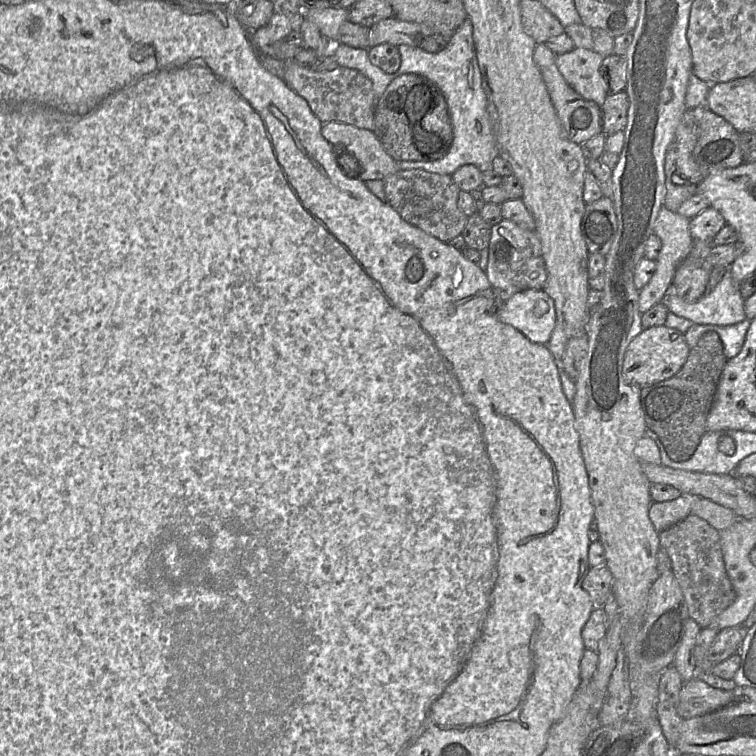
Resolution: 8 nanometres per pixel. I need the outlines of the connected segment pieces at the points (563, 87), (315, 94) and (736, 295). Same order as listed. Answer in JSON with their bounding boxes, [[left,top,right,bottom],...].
[[533,43,602,145],[284,59,378,130],[661,269,747,326]]

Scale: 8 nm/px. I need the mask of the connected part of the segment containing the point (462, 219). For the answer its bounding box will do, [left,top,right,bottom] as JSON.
[383,169,468,243]

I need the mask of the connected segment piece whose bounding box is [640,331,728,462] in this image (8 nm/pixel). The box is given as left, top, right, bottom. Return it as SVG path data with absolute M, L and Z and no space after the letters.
M714 331L703 334L692 348L681 369L671 378L641 387L640 402L644 422L660 439L668 456L686 462L694 454L706 431L706 420L712 406L722 370L728 358Z

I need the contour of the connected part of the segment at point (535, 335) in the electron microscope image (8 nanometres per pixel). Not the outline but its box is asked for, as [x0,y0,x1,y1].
[497,289,556,345]

